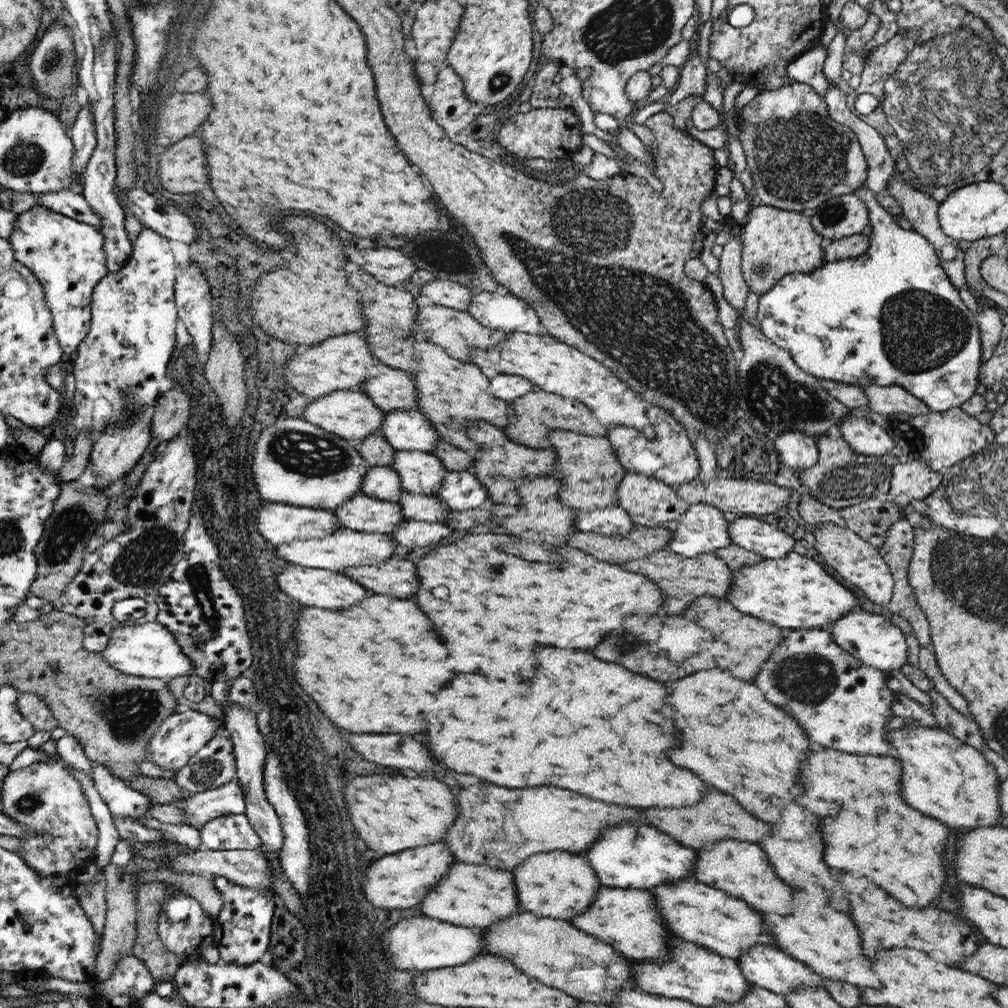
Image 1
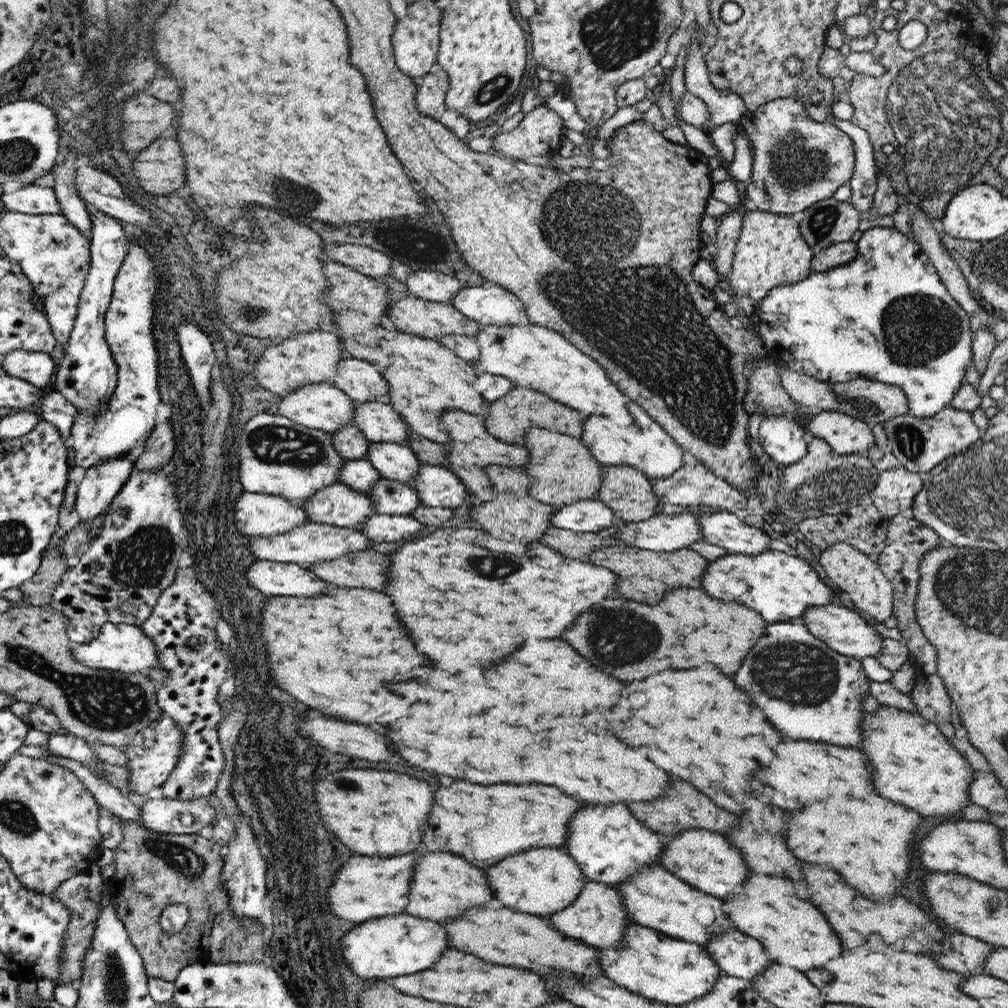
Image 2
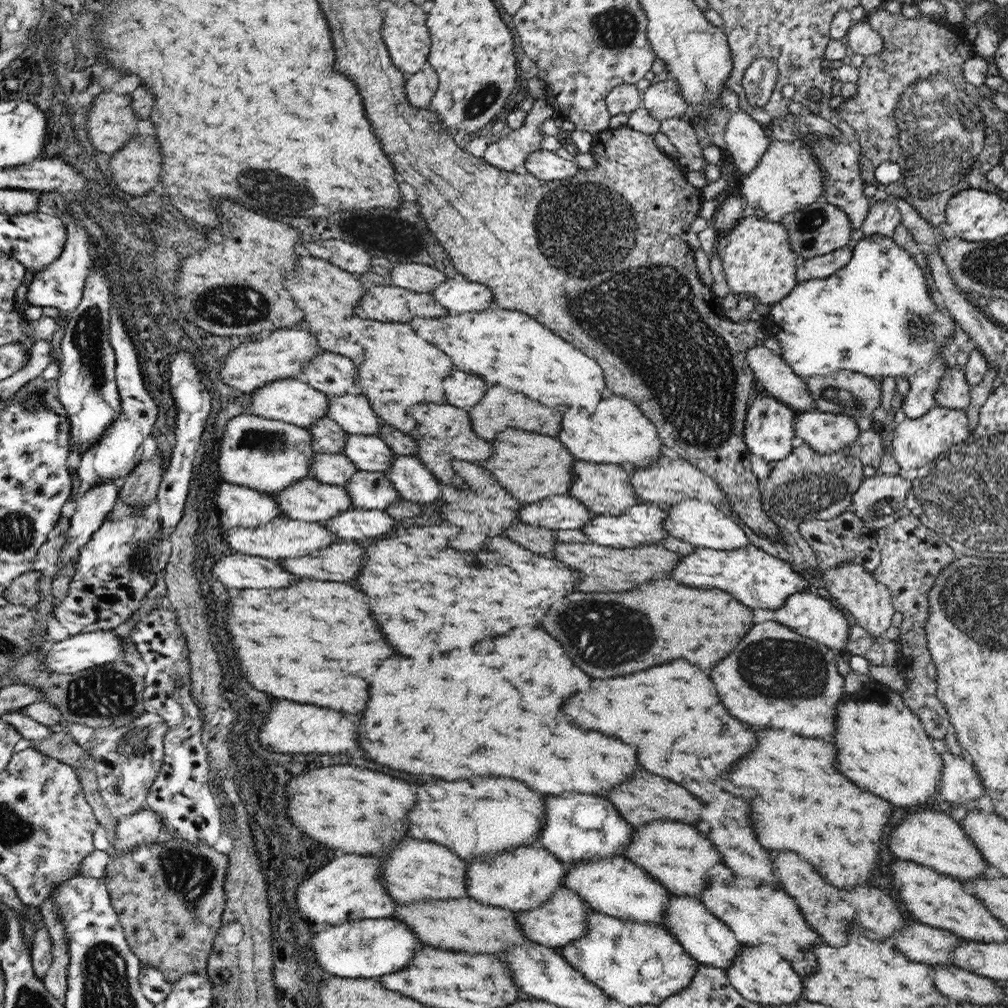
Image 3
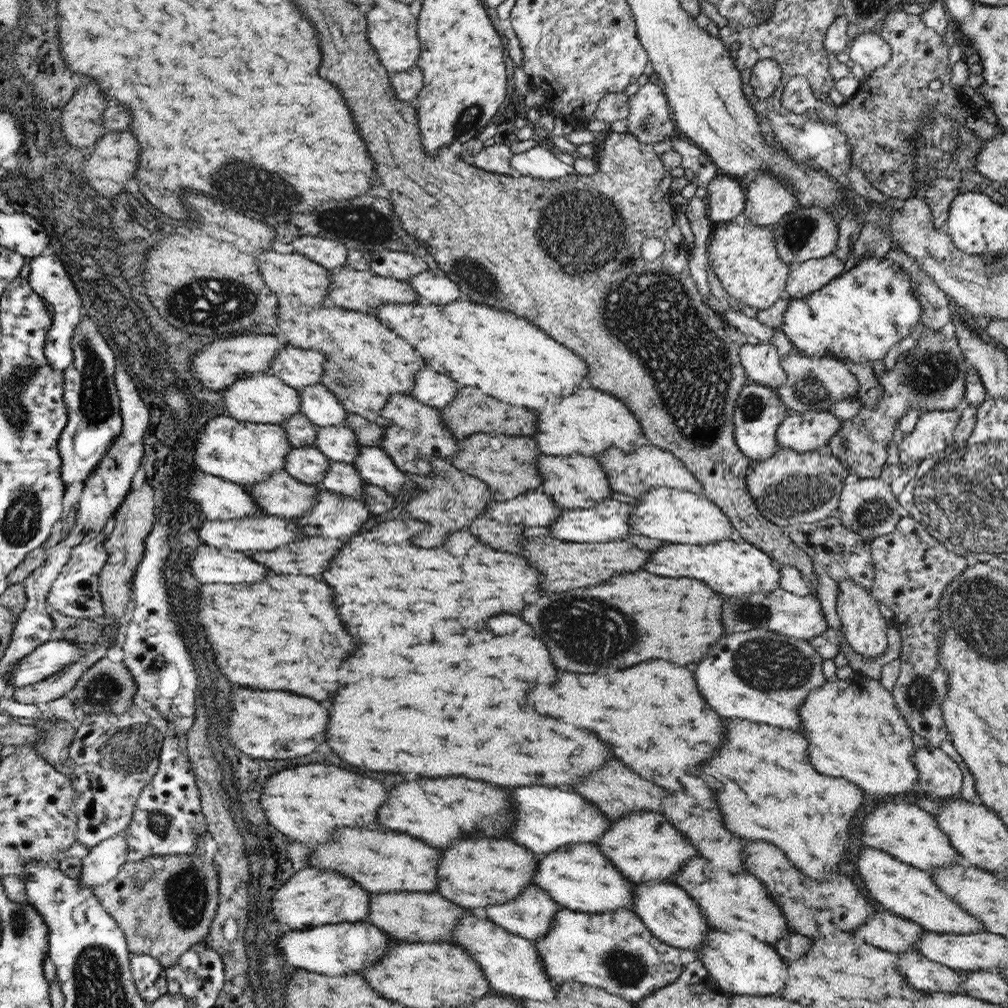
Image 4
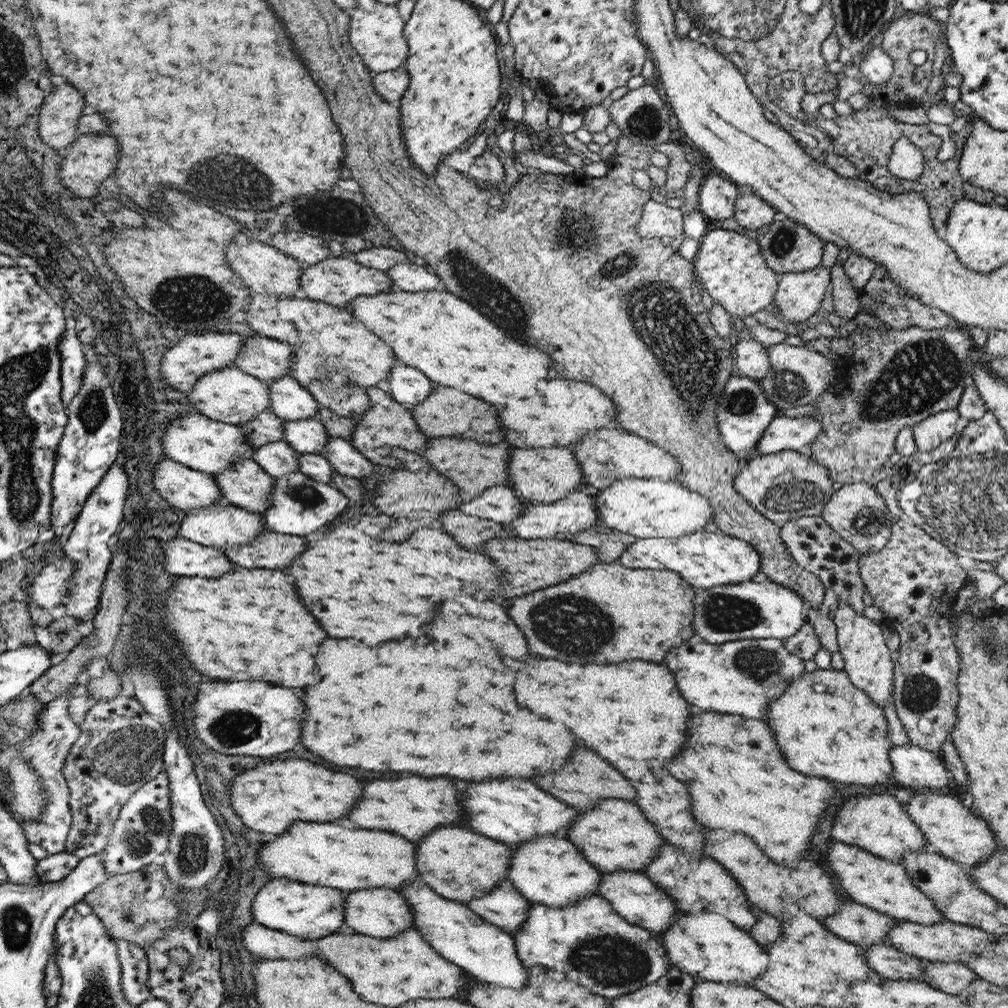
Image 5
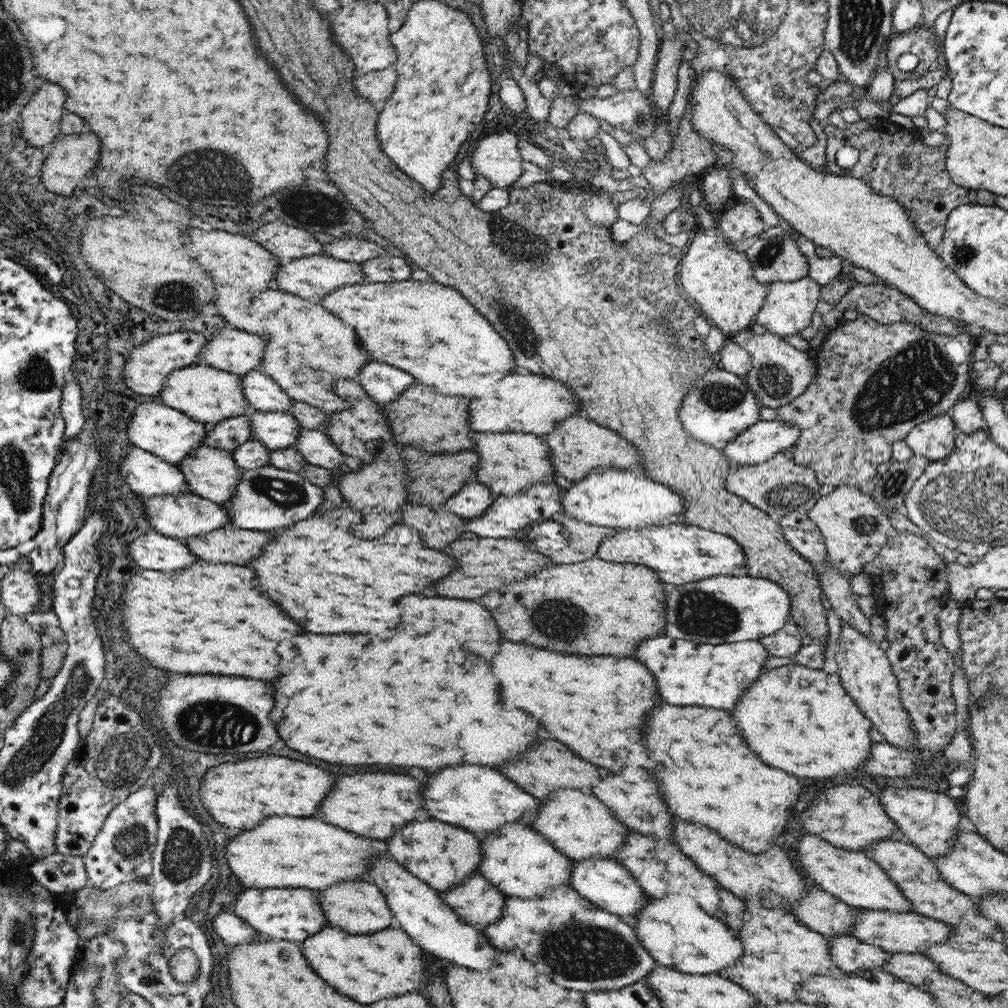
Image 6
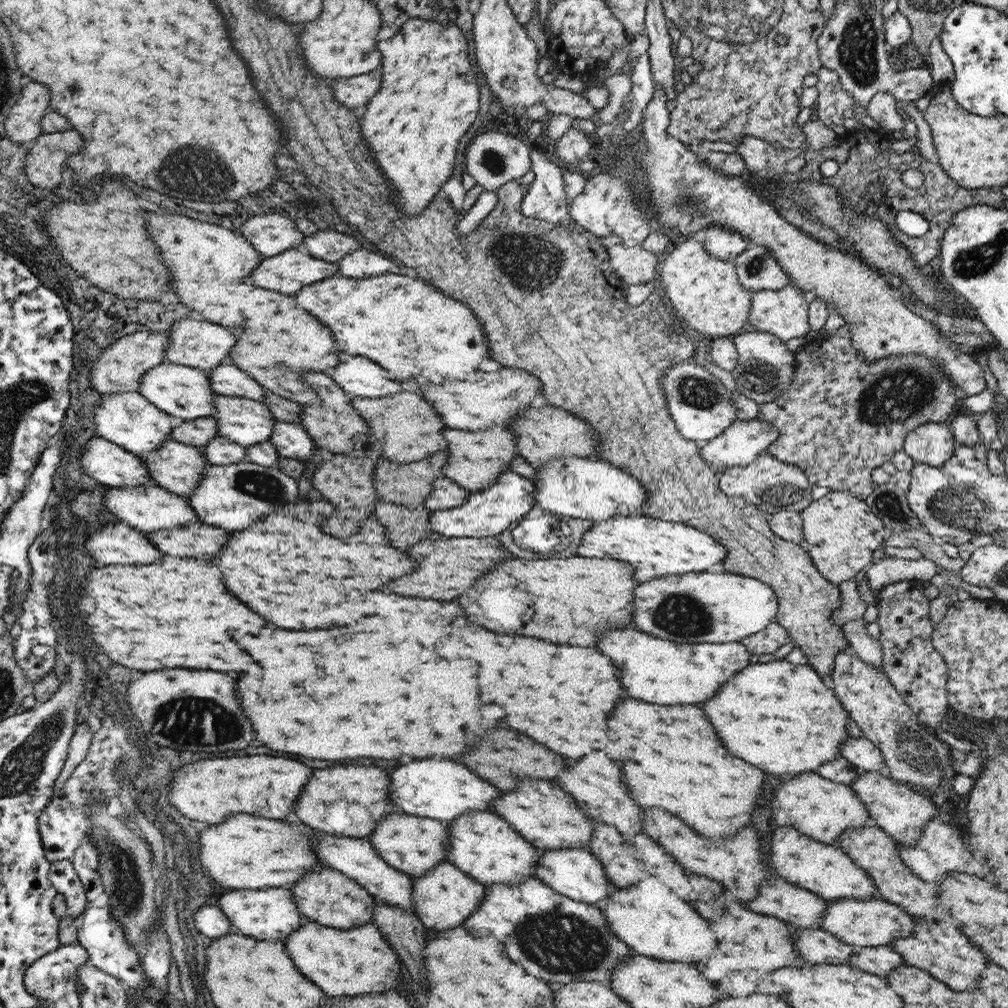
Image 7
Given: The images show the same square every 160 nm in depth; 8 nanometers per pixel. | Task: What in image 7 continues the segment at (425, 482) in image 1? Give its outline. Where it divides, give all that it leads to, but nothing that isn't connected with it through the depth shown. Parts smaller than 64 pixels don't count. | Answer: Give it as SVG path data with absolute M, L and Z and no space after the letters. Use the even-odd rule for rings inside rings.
M218 394L212 418L218 422L220 437L245 447L269 441L278 422L259 401Z

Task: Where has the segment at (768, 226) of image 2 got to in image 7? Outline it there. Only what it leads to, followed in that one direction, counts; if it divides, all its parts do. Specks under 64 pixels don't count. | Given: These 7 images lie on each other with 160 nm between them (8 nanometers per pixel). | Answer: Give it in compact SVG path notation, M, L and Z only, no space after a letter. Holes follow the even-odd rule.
M688 239L671 247L661 258L656 275L657 291L665 296L668 306L672 307L680 320L680 327L690 328L694 334L707 338L733 337L743 332L744 324L749 320L753 291L744 288L739 281L735 264L732 260L720 260L713 257L704 242Z

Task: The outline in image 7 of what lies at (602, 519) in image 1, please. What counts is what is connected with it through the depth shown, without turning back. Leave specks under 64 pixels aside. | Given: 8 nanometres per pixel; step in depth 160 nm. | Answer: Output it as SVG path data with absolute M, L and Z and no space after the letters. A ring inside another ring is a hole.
M444 476L433 482L432 490L424 500L424 506L430 511L458 508L471 495L471 491Z

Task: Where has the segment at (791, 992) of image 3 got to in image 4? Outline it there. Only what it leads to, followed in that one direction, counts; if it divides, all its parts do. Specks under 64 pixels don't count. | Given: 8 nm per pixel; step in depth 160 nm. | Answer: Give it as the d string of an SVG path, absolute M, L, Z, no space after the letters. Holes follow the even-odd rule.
M710 928L703 946L696 950L698 960L707 968L711 977L729 994L742 994L747 996L775 996L781 994L783 985L786 984L789 974L787 964L782 960L777 950L749 933L742 930L724 931L719 928Z

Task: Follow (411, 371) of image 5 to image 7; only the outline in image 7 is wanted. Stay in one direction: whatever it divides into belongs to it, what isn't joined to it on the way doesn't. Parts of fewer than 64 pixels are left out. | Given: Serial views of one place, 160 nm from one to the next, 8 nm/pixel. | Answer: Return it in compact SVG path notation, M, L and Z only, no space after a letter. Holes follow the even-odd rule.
M348 353L341 356L338 366L324 373L352 398L380 400L404 390L403 383L391 379L391 374L373 360Z

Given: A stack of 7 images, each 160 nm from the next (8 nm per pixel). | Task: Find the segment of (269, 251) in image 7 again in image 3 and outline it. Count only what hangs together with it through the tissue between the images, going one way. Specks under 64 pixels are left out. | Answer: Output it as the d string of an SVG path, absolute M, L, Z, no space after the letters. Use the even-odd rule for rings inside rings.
M328 239L305 242L304 246L310 252L310 256L330 261L357 276L370 269L372 254L368 254L364 248L354 246L354 244L350 244L349 242Z

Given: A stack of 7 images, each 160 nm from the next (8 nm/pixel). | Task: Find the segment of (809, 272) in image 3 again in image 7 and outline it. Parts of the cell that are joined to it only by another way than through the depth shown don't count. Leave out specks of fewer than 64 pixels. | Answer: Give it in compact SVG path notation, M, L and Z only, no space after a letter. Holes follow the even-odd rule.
M788 283L780 290L759 290L753 293L749 322L760 332L769 332L786 342L790 338L805 336L809 325L809 303L811 299L800 289Z

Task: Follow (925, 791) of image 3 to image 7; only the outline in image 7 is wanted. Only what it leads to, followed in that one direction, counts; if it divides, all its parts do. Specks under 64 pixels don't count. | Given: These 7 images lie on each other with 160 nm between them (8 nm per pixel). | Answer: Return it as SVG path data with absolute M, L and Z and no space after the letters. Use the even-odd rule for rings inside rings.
M784 659L750 664L742 672L737 672L734 678L729 678L728 684L720 688L718 696L714 696L710 704L704 704L702 708L710 712L710 722L732 756L738 756L772 774L792 776L817 772L822 764L841 756L839 746L849 739L846 729L849 712L842 706L835 690L825 687L818 671L808 664L791 664Z

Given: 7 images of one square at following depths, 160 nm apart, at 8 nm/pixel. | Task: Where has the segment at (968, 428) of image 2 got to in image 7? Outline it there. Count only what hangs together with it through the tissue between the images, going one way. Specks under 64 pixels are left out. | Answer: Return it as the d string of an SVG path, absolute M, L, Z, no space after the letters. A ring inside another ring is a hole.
M928 423L911 430L904 439L903 451L916 464L939 467L954 453L956 442L953 432L945 423Z

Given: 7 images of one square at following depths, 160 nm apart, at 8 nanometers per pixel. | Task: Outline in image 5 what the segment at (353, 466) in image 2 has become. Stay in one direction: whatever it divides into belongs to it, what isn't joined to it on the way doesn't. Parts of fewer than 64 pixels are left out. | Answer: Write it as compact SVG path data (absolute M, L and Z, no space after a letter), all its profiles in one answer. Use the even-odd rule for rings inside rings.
M286 441L269 442L253 450L252 460L273 477L299 472L298 452Z

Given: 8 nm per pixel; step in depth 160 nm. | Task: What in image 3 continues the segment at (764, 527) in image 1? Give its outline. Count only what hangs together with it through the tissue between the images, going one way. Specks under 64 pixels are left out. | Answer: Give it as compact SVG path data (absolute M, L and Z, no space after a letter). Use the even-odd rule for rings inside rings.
M687 498L682 502L665 507L669 516L664 521L664 530L667 536L679 538L695 547L711 548L714 550L726 550L742 548L748 545L748 537L744 530L733 520L722 513L711 501L698 498Z

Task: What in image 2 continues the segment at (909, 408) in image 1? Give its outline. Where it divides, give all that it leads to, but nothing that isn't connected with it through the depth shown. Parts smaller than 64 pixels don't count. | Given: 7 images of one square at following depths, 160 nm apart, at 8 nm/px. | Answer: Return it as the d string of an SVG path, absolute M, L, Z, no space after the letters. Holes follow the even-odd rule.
M854 379L830 384L836 394L840 412L869 426L908 413L908 398L898 386L872 379Z

